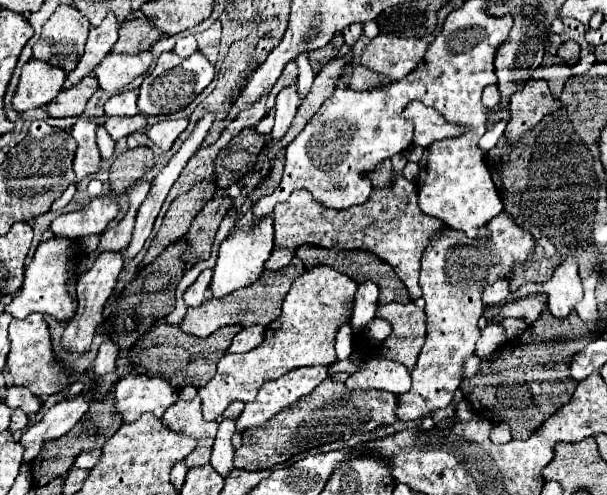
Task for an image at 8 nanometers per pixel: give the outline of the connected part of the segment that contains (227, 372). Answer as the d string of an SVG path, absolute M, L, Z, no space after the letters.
M314 266L296 278L282 304L282 314L264 330L264 342L246 354L224 354L218 362L216 376L198 394L202 398L204 420L218 420L224 410L240 400L252 402L266 380L276 380L300 366L330 366L336 362L334 342L340 326L348 324L352 310L346 306L354 302L358 284L346 274L330 266Z

